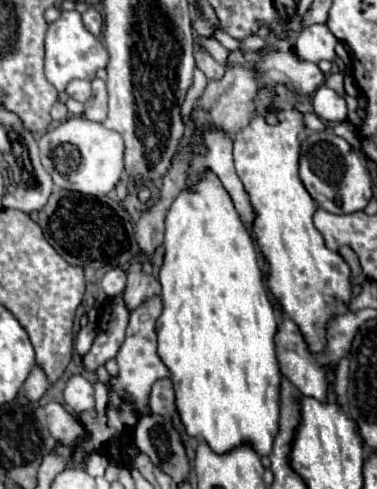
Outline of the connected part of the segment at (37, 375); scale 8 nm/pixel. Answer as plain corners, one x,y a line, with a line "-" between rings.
36,366
36,368
32,370
32,374
28,376
26,384
24,384
24,394
26,394
28,398
32,398
32,400
40,400
48,386
50,386
50,382
48,382
44,370
42,370
40,366

